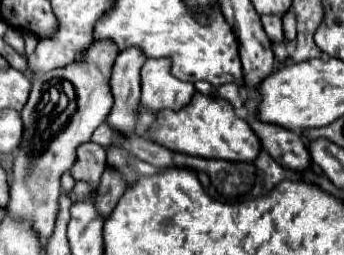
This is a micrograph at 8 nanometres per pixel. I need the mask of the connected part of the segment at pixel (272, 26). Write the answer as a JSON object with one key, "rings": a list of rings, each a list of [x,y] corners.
{"rings":[[[261,16],[261,24],[267,32],[267,36],[273,40],[273,42],[283,42],[285,40],[285,34],[283,34],[283,22],[281,22],[281,16]]]}

